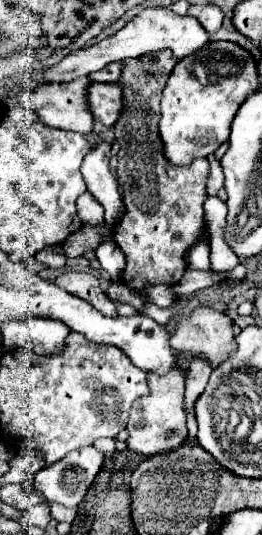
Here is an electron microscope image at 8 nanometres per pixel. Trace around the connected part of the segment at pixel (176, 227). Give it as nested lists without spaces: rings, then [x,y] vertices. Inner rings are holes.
[[[170,50],[122,60],[122,76],[118,80],[118,84],[122,88],[124,108],[120,112],[118,122],[114,124],[114,136],[116,136],[116,142],[120,144],[116,178],[122,188],[124,216],[114,226],[114,240],[122,248],[126,262],[128,262],[122,280],[132,290],[144,290],[152,284],[170,284],[172,286],[172,284],[180,282],[180,278],[186,270],[184,254],[206,234],[204,202],[208,198],[206,182],[210,176],[210,164],[206,158],[196,158],[190,166],[174,166],[164,154],[162,138],[158,132],[162,90],[166,88],[166,82],[170,78],[176,62],[178,62],[178,58]]]

